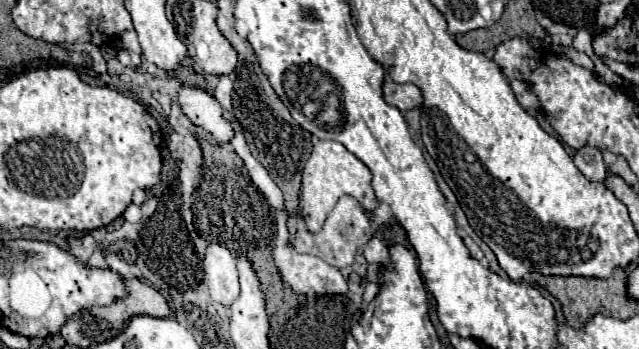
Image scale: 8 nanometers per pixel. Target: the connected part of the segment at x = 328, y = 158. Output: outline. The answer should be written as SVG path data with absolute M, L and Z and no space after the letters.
M320 140L314 144L312 156L306 162L306 168L302 172L302 192L300 192L300 206L302 206L302 216L312 234L320 232L328 212L334 208L334 202L338 202L340 196L350 194L354 196L360 206L368 212L374 212L376 206L380 204L376 200L376 194L370 186L372 174L364 162L360 162L354 154L350 154L342 144L332 142L332 140Z

